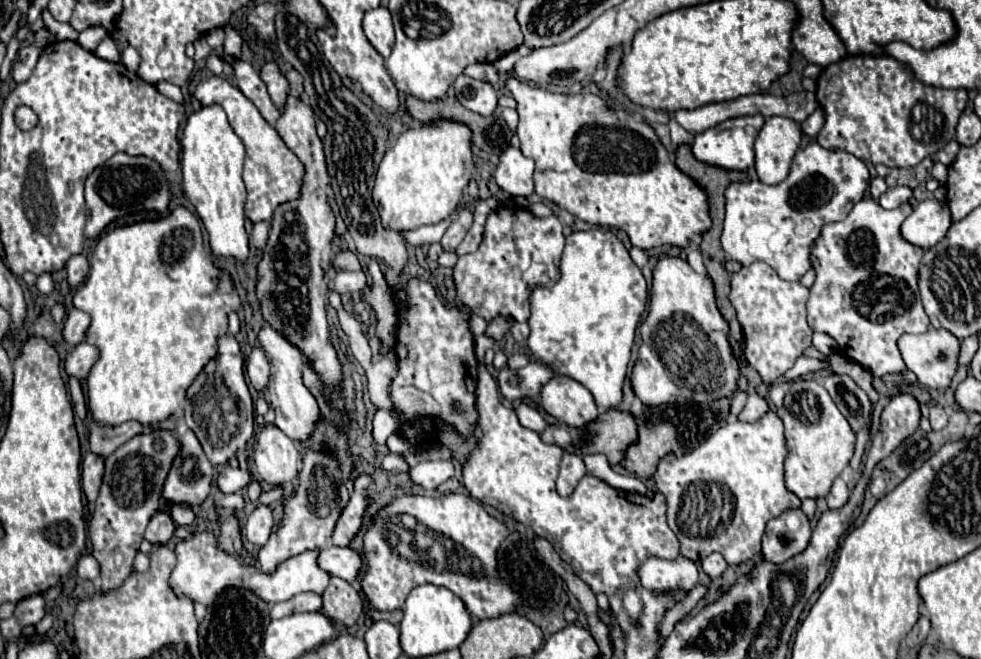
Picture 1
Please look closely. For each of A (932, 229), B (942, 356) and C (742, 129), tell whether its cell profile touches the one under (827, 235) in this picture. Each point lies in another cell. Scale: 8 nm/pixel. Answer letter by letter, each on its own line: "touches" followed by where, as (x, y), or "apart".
A: touches (907, 239)
B: touches (899, 348)
C: apart

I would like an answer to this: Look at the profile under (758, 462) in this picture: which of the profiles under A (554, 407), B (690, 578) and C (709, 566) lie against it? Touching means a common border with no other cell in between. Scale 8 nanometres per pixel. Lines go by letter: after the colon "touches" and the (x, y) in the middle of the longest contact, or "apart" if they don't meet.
A: apart
B: touches (690, 559)
C: touches (716, 552)

